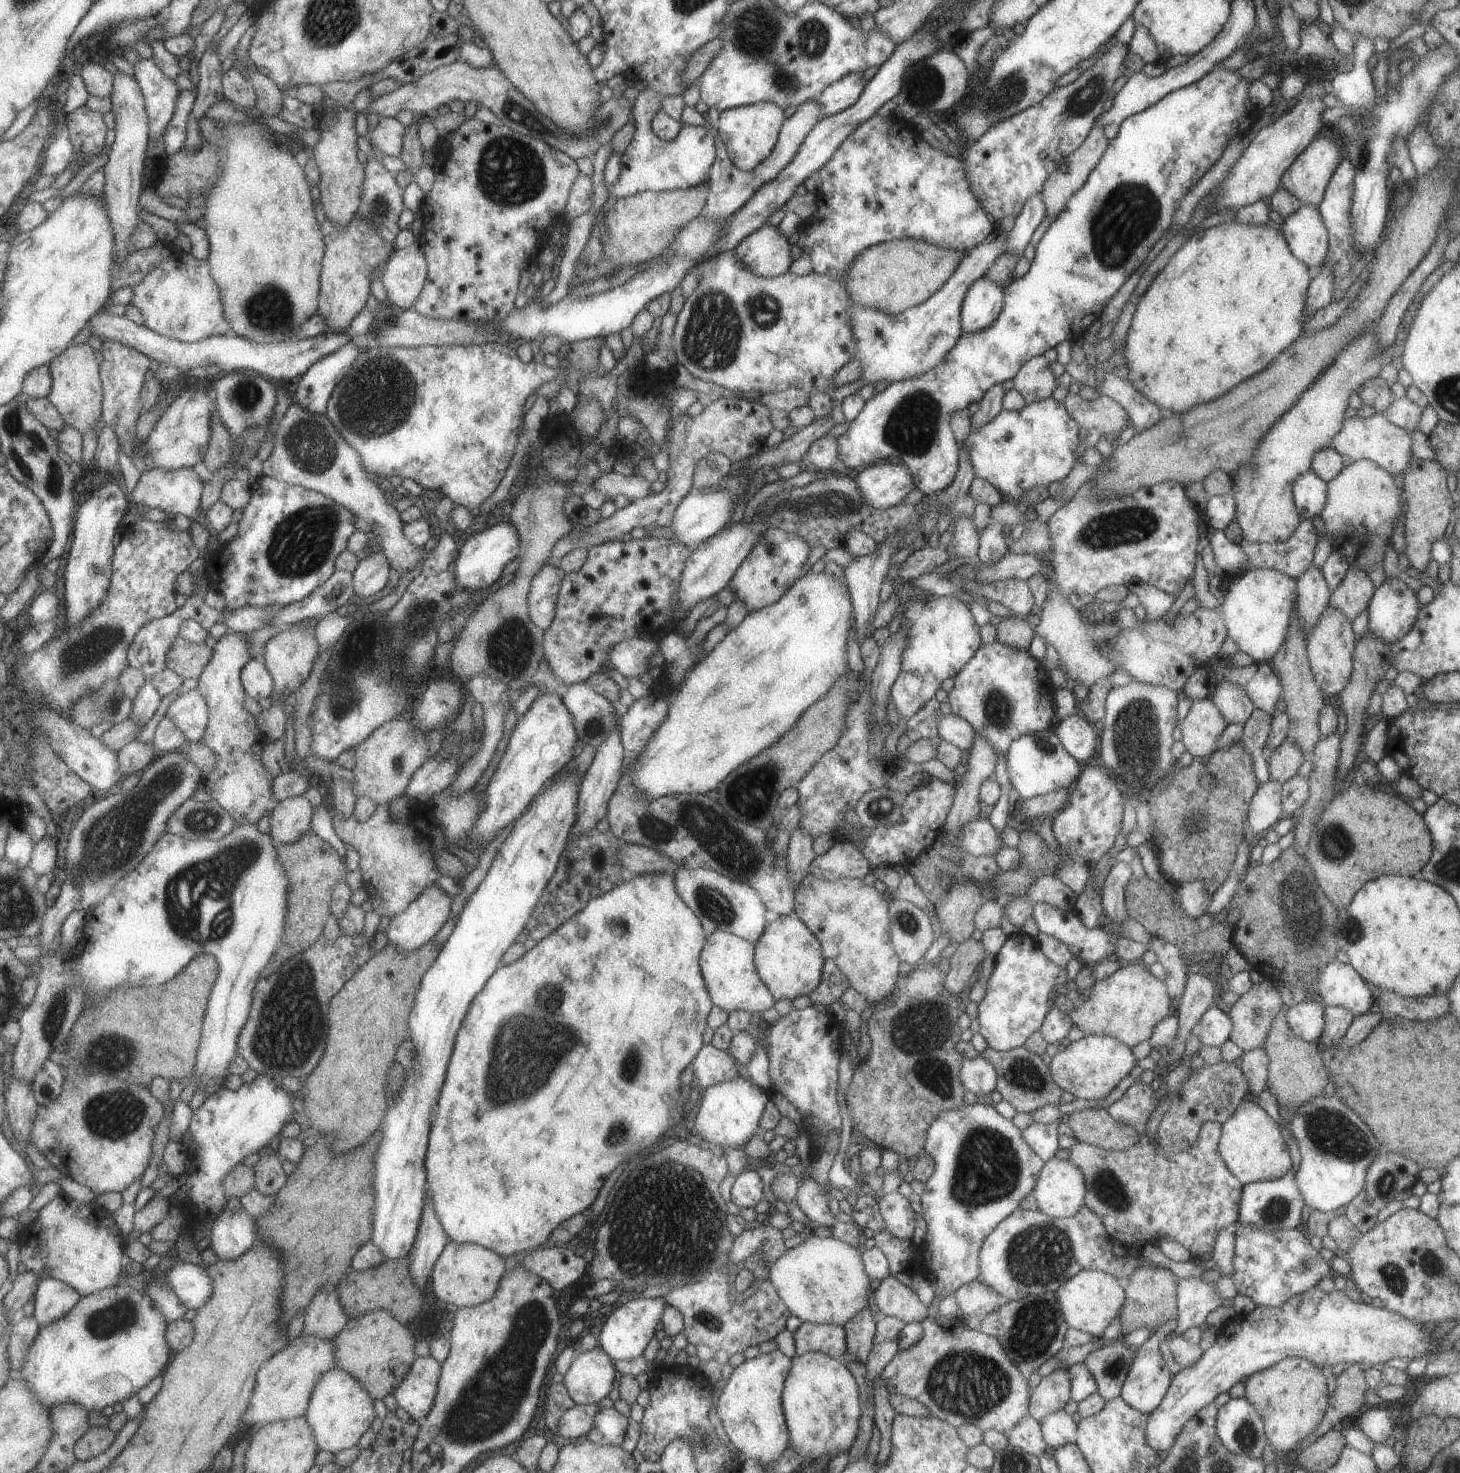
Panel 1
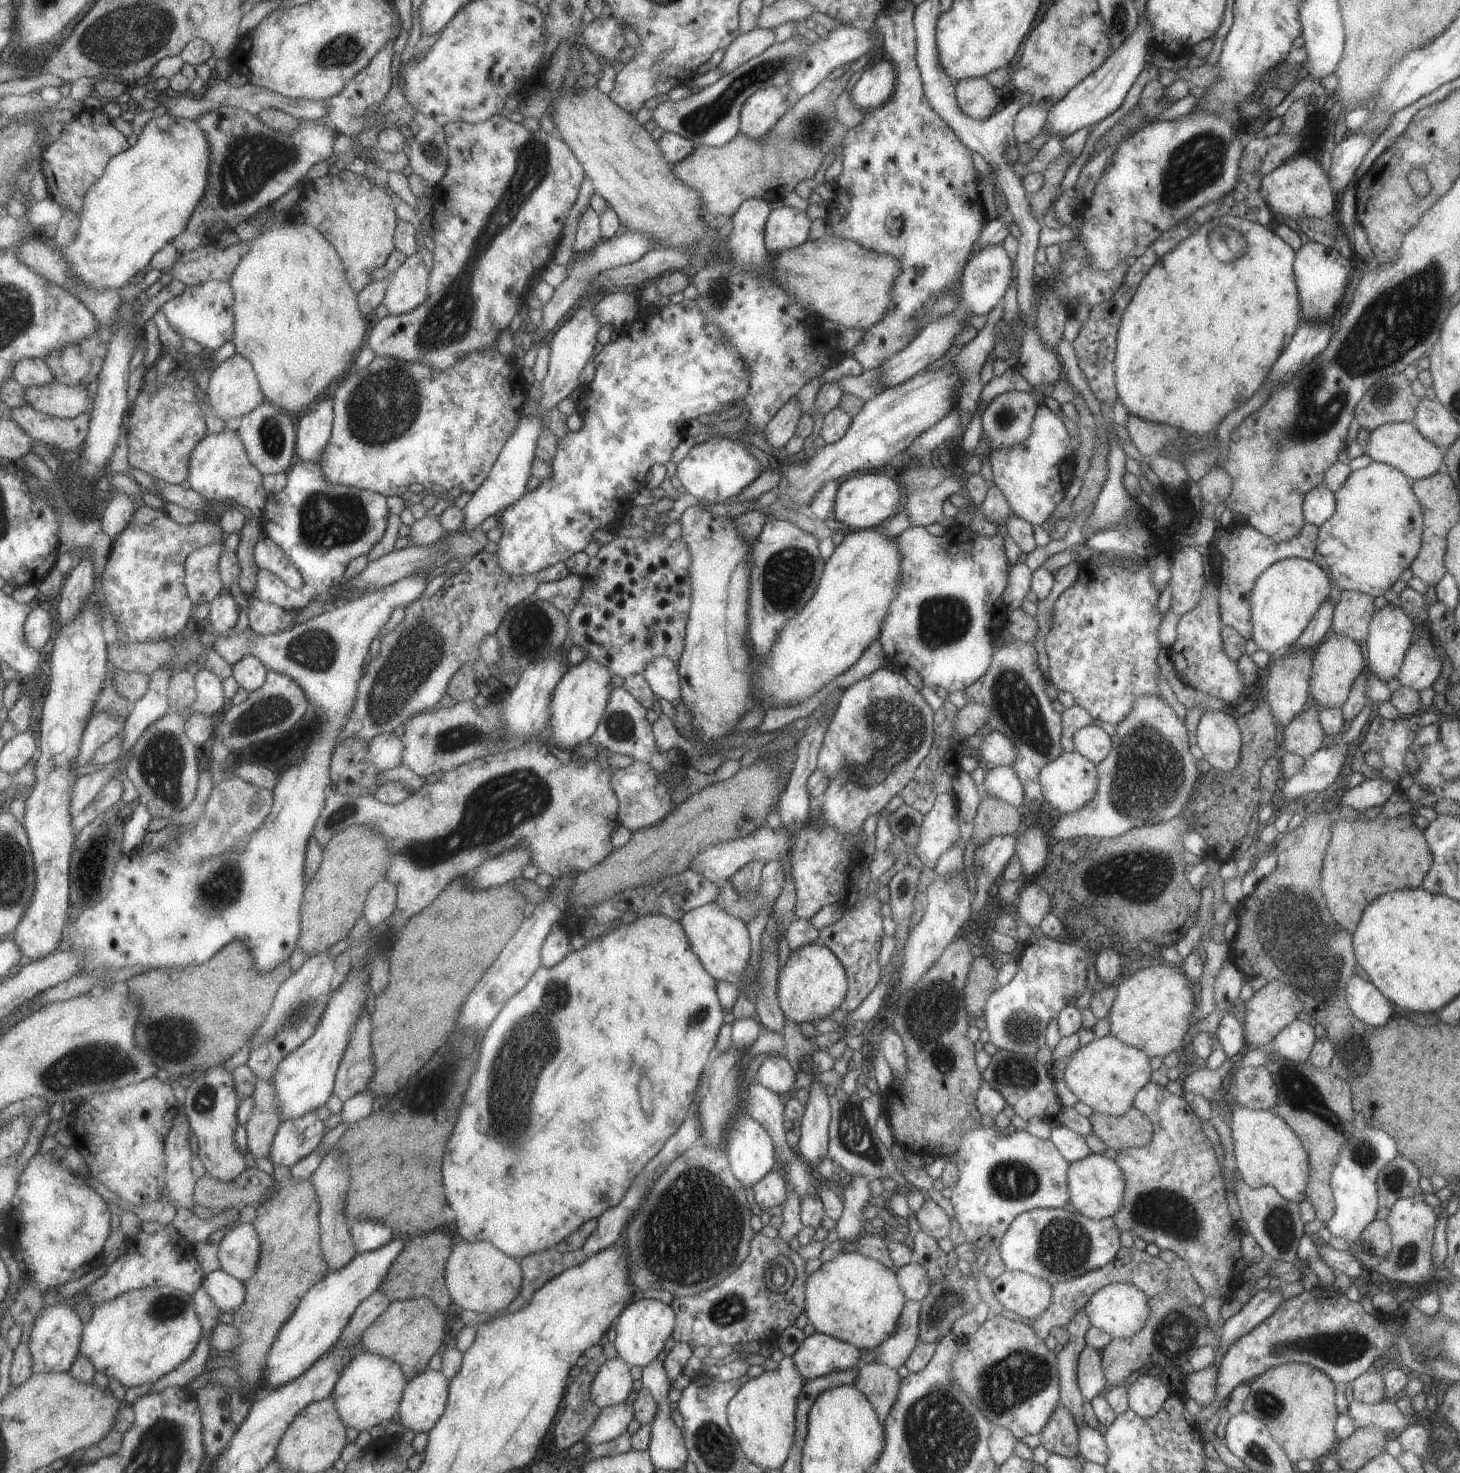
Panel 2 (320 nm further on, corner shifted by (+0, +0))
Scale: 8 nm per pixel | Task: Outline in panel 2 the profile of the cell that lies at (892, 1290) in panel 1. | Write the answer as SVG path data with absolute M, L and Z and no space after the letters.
M917 1261L900 1266L895 1274L906 1299L922 1301L927 1296L930 1281L928 1272Z

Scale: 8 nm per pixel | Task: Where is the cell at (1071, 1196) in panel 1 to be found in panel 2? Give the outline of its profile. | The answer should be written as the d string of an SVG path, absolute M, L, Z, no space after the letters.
M1089 1153L1089 1156L1069 1163L1067 1178L1068 1202L1079 1214L1101 1220L1112 1217L1120 1209L1126 1184L1122 1170L1114 1160Z

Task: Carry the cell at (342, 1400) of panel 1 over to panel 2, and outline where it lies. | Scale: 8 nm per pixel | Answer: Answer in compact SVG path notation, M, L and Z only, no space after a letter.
M365 1351L359 1353L358 1356L347 1365L342 1377L339 1379L338 1385L335 1387L333 1398L340 1410L343 1422L348 1428L353 1427L367 1431L373 1428L373 1426L377 1426L377 1424L391 1426L392 1419L397 1417L400 1412L402 1398L409 1382L410 1378L408 1374L398 1362L386 1356Z

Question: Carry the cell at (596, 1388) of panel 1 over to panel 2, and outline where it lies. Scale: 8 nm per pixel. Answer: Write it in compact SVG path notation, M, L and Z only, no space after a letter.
M619 1358L607 1359L598 1366L589 1387L589 1396L599 1408L618 1405L630 1399L633 1380L625 1361Z

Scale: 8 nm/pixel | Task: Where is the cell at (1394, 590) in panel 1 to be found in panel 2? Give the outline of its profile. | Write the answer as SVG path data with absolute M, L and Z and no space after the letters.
M1387 603L1378 612L1373 612L1369 621L1365 646L1363 647L1367 668L1384 683L1389 678L1397 676L1414 631L1413 619L1403 610L1398 609L1401 608Z

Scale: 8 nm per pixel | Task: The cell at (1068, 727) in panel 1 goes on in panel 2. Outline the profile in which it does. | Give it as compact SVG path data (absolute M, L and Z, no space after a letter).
M1087 725L1076 730L1072 741L1074 750L1095 764L1100 763L1113 749L1107 733L1101 727L1094 725Z

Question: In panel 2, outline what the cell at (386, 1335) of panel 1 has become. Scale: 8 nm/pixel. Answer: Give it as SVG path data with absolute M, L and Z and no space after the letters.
M419 1297L393 1301L362 1336L365 1351L386 1356L398 1362L410 1380L429 1369L431 1358L444 1350L447 1315L430 1298Z

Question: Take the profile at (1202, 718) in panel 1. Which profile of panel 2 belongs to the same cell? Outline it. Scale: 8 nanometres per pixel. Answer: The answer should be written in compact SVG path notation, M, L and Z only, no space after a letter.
M1222 711L1203 712L1195 738L1211 768L1229 772L1240 761L1241 735L1233 716Z

